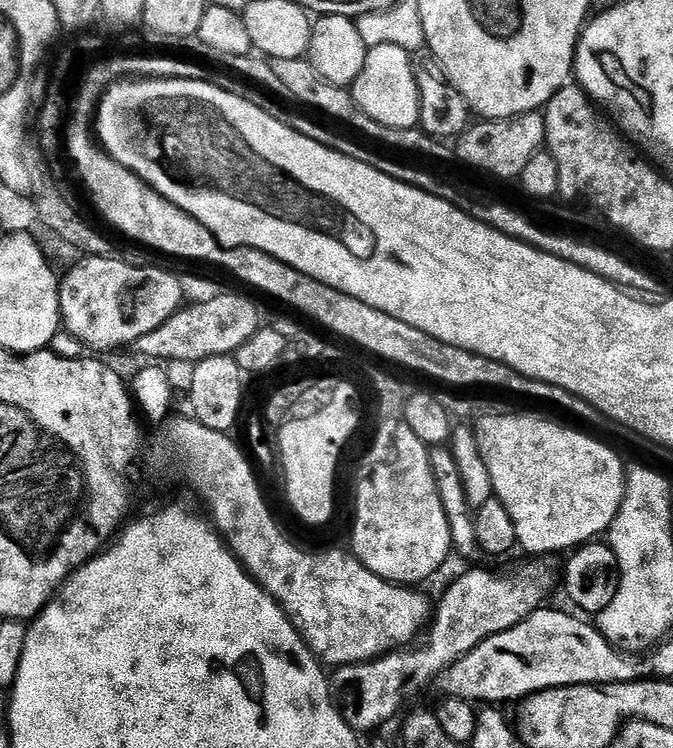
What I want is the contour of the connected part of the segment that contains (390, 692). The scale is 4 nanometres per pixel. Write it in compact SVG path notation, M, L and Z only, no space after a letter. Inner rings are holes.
M544 554L531 557L530 562L520 566L516 571L504 576L488 570L469 569L469 572L458 579L438 600L438 615L431 623L432 645L429 648L420 648L417 652L413 650L394 651L387 656L371 661L367 664L345 664L335 669L336 673L331 673L328 681L328 689L332 691L332 704L342 714L342 718L357 732L372 732L375 728L383 726L387 720L392 720L396 716L396 711L400 708L400 703L404 700L404 692L412 696L427 680L432 681L439 677L444 669L448 668L457 658L465 656L474 646L478 646L488 637L501 633L504 630L512 629L518 622L524 621L547 601L546 592L550 591L554 582L558 580L558 568L556 572L557 560L553 555Z

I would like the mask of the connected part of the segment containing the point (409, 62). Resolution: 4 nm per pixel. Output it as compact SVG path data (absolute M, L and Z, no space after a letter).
M394 45L369 47L362 74L350 85L353 101L362 112L386 128L414 128L420 122L418 82L414 82L414 60L406 49Z

